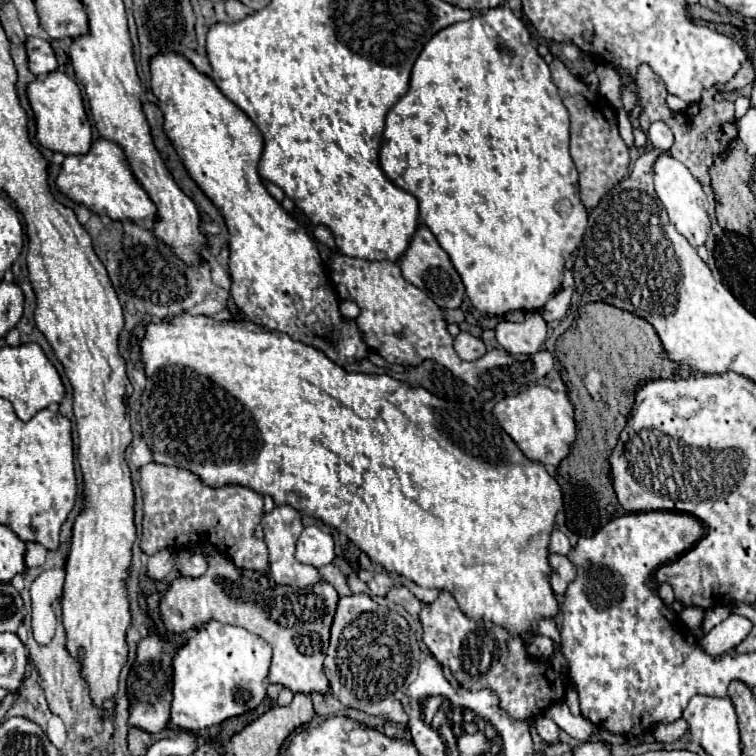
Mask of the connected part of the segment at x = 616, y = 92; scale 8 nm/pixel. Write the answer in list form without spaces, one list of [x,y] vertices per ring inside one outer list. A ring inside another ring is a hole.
[[[600,64],[596,68],[596,72],[600,76],[600,94],[606,96],[614,108],[622,108],[622,100],[620,100],[622,80],[620,80],[620,74],[616,72],[616,68],[610,64]]]

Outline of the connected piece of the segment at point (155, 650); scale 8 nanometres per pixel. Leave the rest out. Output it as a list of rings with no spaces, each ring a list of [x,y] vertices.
[[[146,636],[136,648],[136,660],[128,674],[128,698],[130,698],[130,718],[128,724],[150,734],[160,732],[170,722],[170,702],[172,702],[172,656],[176,644],[164,642],[158,636]]]

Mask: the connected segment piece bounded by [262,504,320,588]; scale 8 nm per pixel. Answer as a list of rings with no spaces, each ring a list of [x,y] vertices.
[[[288,504],[282,506],[274,506],[272,512],[264,514],[262,518],[262,528],[264,528],[264,542],[268,546],[268,554],[270,554],[270,578],[274,578],[276,584],[286,584],[286,586],[298,586],[304,588],[308,584],[316,584],[320,582],[320,574],[316,568],[300,564],[294,558],[294,550],[296,550],[296,540],[302,532],[302,522],[300,522],[300,514],[298,510],[294,510]]]

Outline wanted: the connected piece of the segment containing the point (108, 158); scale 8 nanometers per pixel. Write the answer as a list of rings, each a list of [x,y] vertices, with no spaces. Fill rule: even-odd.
[[[98,138],[92,142],[90,150],[82,156],[66,156],[60,174],[56,176],[56,188],[68,196],[76,204],[84,204],[90,212],[98,214],[100,218],[108,218],[112,222],[116,220],[146,220],[152,222],[156,218],[156,206],[148,198],[148,194],[140,188],[134,174],[128,168],[128,162],[124,160],[124,152],[104,140]]]

